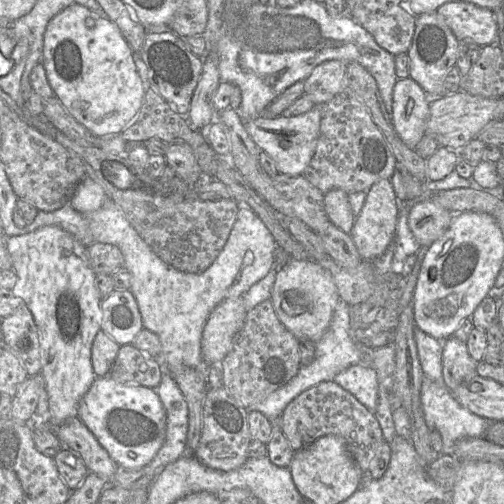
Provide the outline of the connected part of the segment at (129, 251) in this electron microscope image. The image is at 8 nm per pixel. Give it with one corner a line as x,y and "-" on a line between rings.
108,199
98,210
87,215
93,242
111,244
119,248
124,258
124,268
131,274
129,290
134,295
143,322
143,328
154,332
162,346
162,361
166,366
189,366
201,370
208,378
209,366
201,352
201,339
204,326
214,308
223,301
243,296
252,285
264,278
274,264
275,241
250,207
241,207
229,237
218,257
211,266
200,274
184,273
163,262
141,238
126,219
121,208

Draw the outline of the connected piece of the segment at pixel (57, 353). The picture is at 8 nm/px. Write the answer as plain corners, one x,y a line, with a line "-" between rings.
58,226
8,236
7,251
17,276
14,292
31,312
38,330
40,376
48,396
50,420
61,424
78,416
79,402
97,378
91,360
93,340
102,319
102,299
95,286
97,275
87,246

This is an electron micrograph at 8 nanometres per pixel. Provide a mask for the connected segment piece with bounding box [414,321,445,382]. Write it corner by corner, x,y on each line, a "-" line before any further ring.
415,321
414,340
424,376
434,382
443,382
442,343
445,340
438,340
429,336
415,325

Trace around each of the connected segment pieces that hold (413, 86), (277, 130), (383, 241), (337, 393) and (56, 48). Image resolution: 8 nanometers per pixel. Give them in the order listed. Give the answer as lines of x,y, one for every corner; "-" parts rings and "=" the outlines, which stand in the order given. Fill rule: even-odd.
411,78
397,79
393,88
391,122
400,139
414,150
426,133
429,99
=
321,106
291,117
283,115
260,116
245,123
245,129
261,151
267,153
275,162
279,174
302,175
309,165
315,151
320,131
=
381,179
367,191
366,199
350,232
350,236
363,260
372,261
380,257
394,241
398,217
398,199
391,181
=
333,380
321,382
292,400
281,414
281,430
293,451
326,435
341,436
350,455
364,473
368,471
377,448
385,441
375,414
=
73,3
55,15
44,33
42,64
48,82
67,111
93,135
118,135
138,114
145,88
134,62
134,52
118,27
85,6

